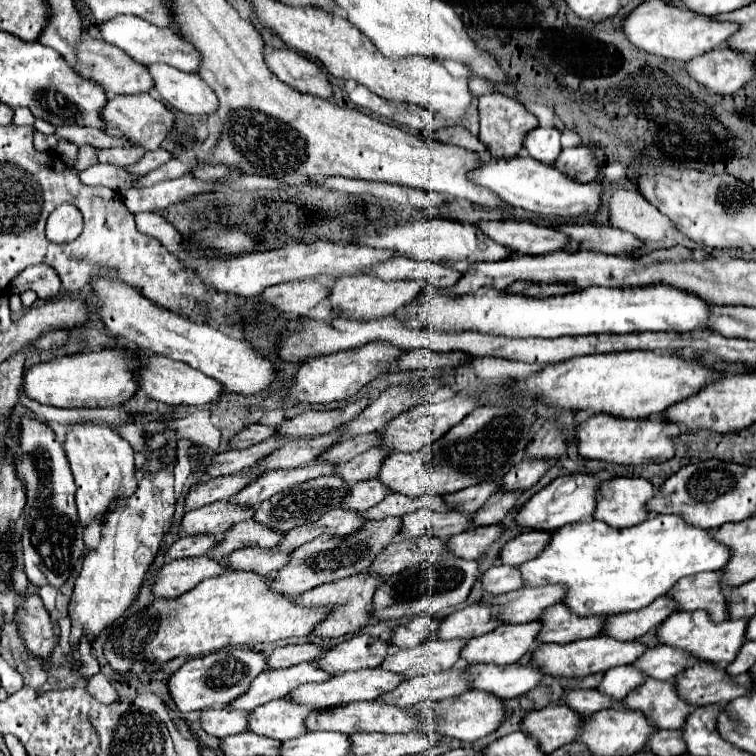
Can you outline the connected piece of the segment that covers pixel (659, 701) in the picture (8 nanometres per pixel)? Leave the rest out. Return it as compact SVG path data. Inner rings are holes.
M652 677L636 687L622 705L646 713L658 729L682 729L688 713L692 713L692 705L676 697L674 681L654 681Z

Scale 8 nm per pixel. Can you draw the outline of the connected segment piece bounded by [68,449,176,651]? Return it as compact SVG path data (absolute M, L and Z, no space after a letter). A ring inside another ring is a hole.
M166 449L164 467L154 475L144 473L136 493L124 505L116 505L106 515L106 523L102 525L102 541L96 551L90 551L84 557L82 571L74 585L72 601L68 605L68 617L72 621L72 633L70 633L72 651L78 649L82 637L94 641L108 625L112 625L118 617L124 615L128 607L136 603L144 577L150 565L154 563L168 533L166 521L168 525L172 525L174 521L174 503L176 503L172 487L174 463L176 463L174 451Z

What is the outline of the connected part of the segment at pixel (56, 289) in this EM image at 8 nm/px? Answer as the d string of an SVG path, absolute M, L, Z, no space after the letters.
M30 265L26 267L12 283L10 293L24 293L26 289L36 291L38 299L52 301L60 293L60 279L58 273L48 265Z

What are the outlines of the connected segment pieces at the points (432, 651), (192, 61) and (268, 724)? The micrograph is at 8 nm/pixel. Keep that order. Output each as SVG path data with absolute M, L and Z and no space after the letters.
M430 639L412 649L398 649L384 659L382 669L404 673L408 679L416 675L440 673L454 667L454 663L460 659L464 643L466 639Z
M134 15L114 17L110 21L104 21L104 23L96 25L96 27L98 27L100 37L106 43L126 51L140 65L148 67L152 63L166 63L166 65L172 65L172 67L176 67L180 71L186 71L186 73L196 73L196 69L198 69L200 57L198 57L196 49L188 41L184 41L178 35L178 31L174 31L170 27L156 27L156 25L152 25L152 23L148 23L140 17L134 17Z
M276 699L248 715L248 729L258 735L288 741L306 733L306 725L302 725L302 721L306 721L306 713L312 711L314 709L306 709L306 705L294 705L294 701Z

